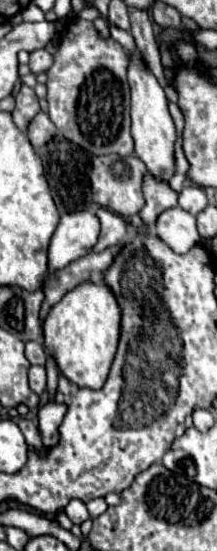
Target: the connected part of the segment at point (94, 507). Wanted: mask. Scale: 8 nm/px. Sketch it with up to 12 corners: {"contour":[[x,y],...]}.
{"contour":[[103,497],[87,503],[91,519],[107,511]]}

